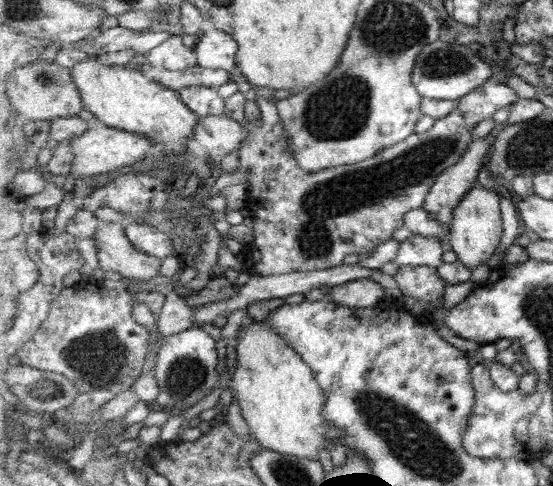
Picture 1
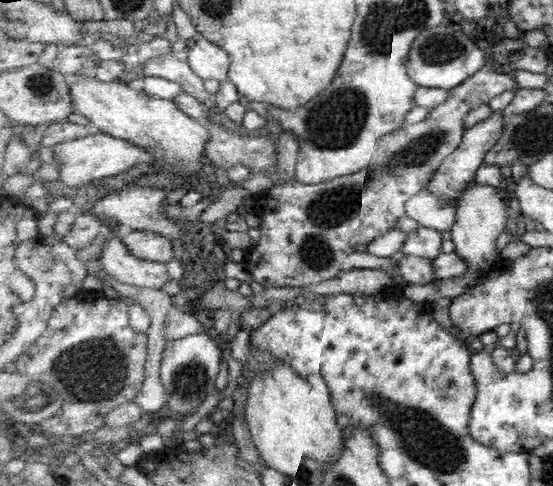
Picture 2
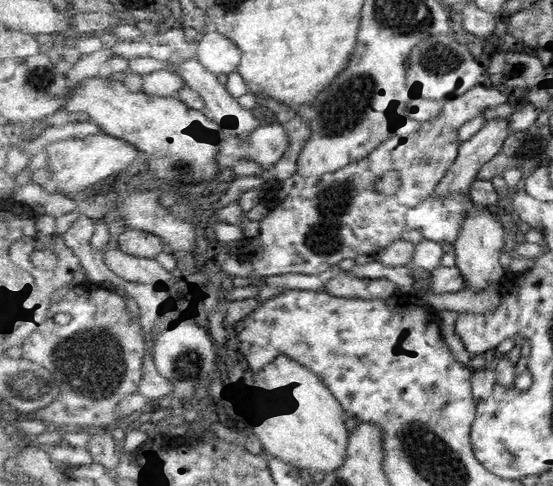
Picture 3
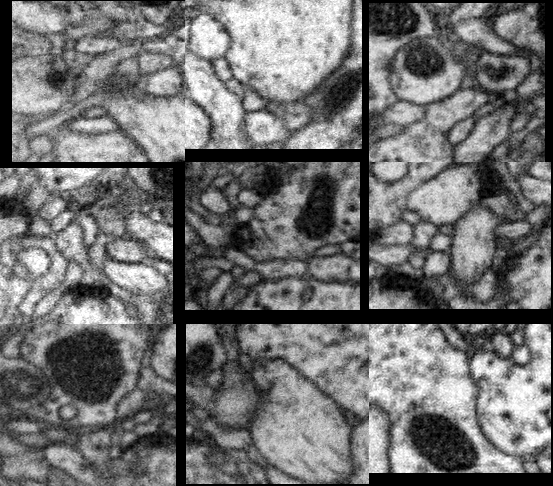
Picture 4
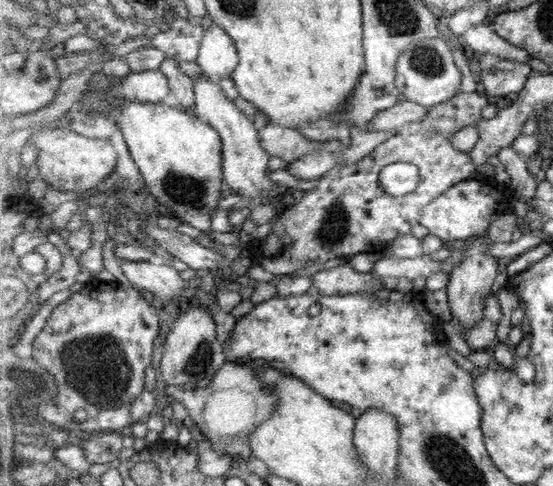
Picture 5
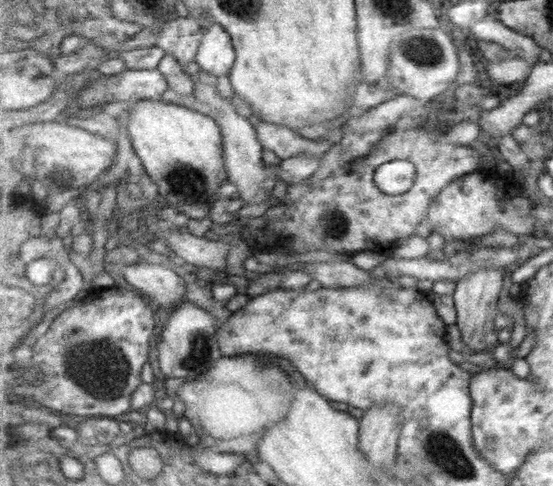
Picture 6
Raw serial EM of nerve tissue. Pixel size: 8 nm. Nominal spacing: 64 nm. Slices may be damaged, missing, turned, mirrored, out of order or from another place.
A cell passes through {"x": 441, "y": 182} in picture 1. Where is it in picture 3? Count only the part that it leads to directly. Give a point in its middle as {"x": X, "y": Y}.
{"x": 488, "y": 143}

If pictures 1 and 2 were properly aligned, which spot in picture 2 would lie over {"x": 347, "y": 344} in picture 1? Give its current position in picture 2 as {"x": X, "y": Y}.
{"x": 348, "y": 335}

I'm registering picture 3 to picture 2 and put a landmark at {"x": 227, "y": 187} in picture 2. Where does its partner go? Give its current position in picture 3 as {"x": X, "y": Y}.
{"x": 230, "y": 181}

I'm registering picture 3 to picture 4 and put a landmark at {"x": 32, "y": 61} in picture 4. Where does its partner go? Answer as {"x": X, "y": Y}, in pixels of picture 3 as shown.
{"x": 16, "y": 61}

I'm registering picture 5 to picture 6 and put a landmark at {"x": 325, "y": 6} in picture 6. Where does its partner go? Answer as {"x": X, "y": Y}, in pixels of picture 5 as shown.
{"x": 333, "y": 11}

